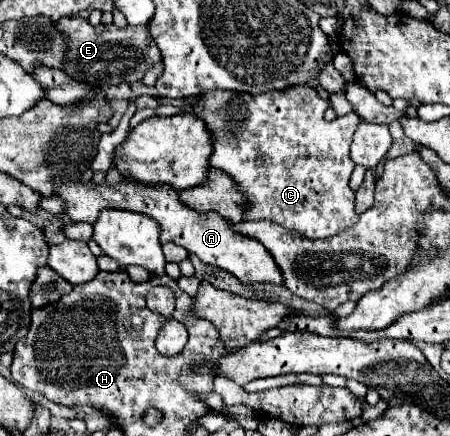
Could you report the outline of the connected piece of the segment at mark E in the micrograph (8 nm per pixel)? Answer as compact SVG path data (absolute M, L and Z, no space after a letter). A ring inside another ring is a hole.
M64 17L58 23L64 37L68 37L68 53L64 55L64 73L76 81L84 81L88 85L120 85L120 83L136 83L142 75L158 61L162 61L160 49L154 45L148 27L124 27L118 29L114 23L92 27L82 17Z

